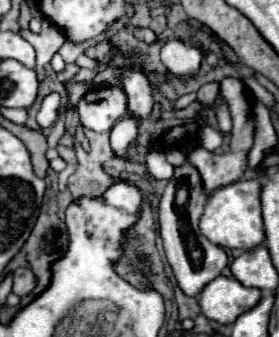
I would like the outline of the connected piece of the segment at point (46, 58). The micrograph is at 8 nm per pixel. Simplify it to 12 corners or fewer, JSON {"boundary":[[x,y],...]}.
{"boundary":[[51,21],[39,33],[19,31],[37,51],[35,71],[39,92],[45,79],[43,65],[61,49],[67,35]]}

